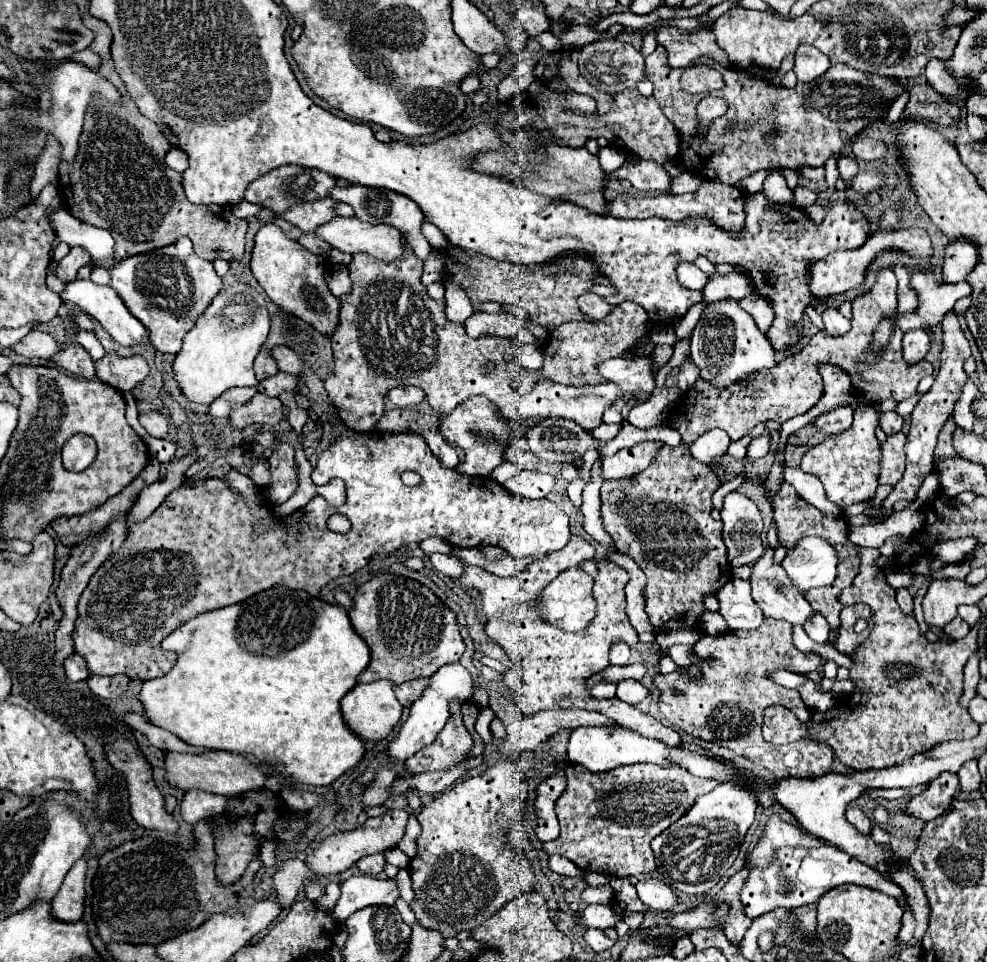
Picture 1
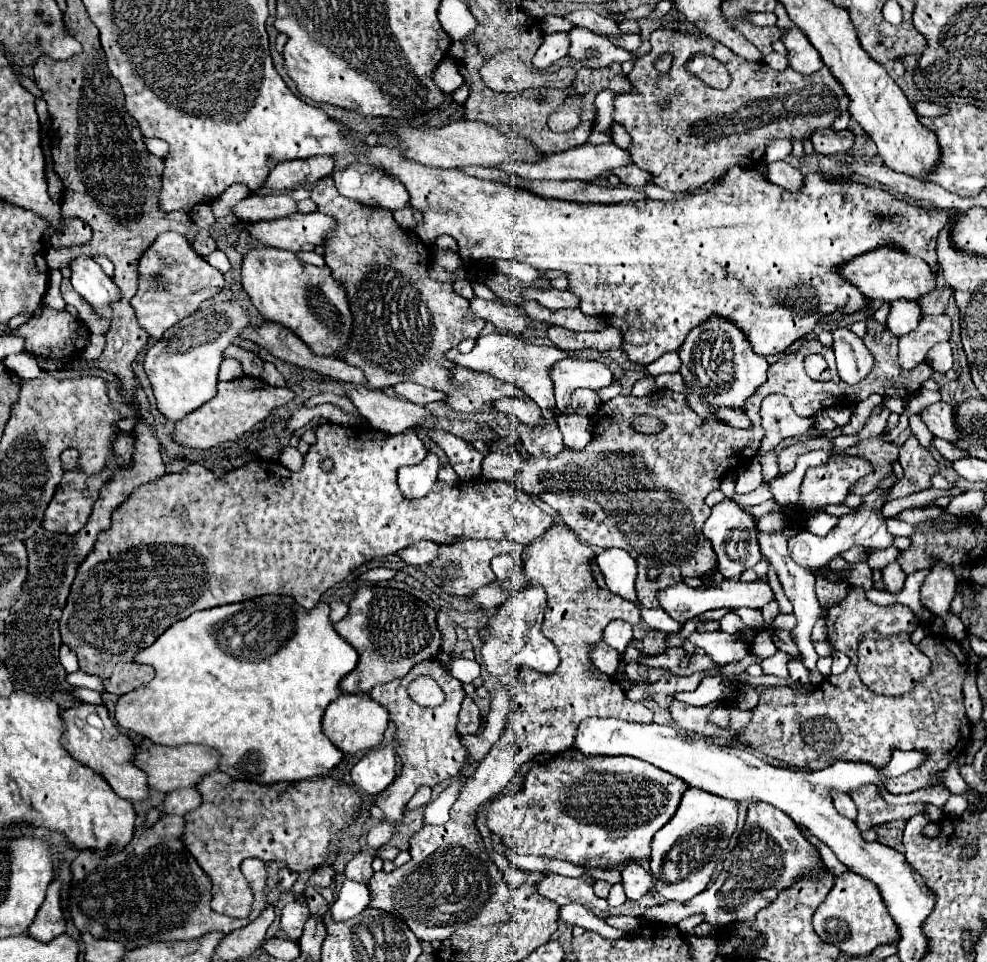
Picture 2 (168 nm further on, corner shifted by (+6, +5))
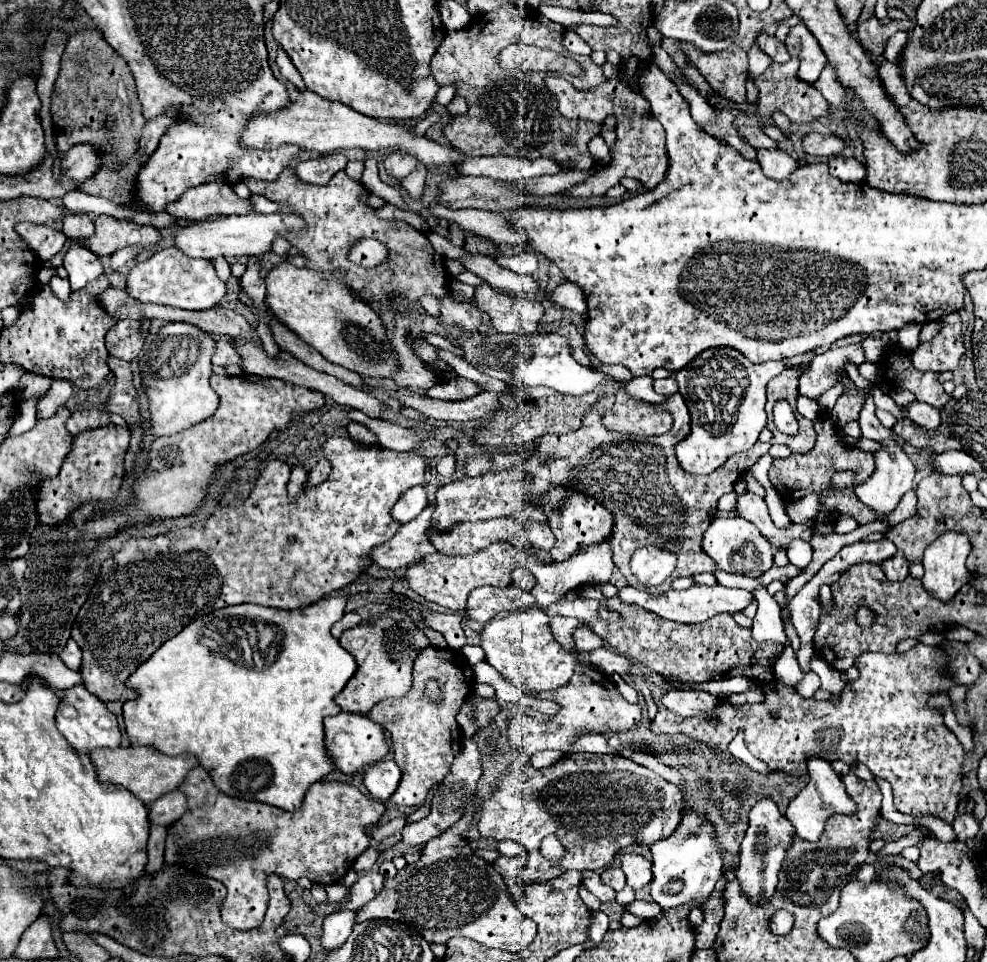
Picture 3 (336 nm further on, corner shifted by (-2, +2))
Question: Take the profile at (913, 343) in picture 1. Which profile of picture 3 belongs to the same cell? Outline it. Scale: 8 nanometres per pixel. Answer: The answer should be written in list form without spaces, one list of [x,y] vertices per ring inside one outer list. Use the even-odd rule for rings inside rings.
[[[950,313],[948,317],[940,319],[942,331],[930,341],[918,345],[918,349],[910,355],[912,365],[918,371],[954,371],[964,355],[964,343],[960,335],[960,315]]]

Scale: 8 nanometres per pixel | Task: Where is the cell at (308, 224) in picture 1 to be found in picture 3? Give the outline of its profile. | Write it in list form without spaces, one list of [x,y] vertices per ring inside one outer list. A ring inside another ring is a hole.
[[[196,185],[166,205],[166,213],[182,221],[206,221],[222,215],[246,215],[254,209],[248,199],[236,197],[230,185]]]

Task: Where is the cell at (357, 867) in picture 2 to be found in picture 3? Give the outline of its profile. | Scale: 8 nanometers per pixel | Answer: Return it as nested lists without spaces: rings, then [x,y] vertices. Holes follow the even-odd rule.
[[[366,871],[358,877],[358,881],[350,887],[350,897],[346,901],[346,905],[340,905],[340,911],[356,911],[360,907],[364,907],[368,901],[372,901],[380,889],[382,889],[382,883],[384,883],[384,877],[376,871]]]

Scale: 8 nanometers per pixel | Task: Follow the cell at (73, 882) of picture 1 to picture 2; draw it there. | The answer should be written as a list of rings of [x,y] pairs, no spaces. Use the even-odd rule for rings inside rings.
[[[52,880],[46,892],[46,900],[28,928],[28,934],[40,942],[48,942],[58,934],[66,932],[66,918],[62,914],[62,904],[60,904],[60,886],[62,886],[60,880]]]

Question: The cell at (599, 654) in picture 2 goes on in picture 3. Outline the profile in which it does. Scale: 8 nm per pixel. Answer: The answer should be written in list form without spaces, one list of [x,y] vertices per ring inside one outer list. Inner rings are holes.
[[[578,627],[574,631],[574,641],[576,641],[576,649],[582,651],[592,651],[596,647],[602,647],[602,639],[590,631],[590,627]]]

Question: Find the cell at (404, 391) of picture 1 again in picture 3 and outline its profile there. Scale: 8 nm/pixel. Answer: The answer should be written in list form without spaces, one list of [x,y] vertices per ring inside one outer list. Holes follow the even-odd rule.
[[[456,377],[450,381],[438,383],[426,391],[428,397],[444,399],[444,401],[462,401],[462,399],[470,399],[478,393],[482,393],[482,387],[470,379],[464,379],[464,377]]]

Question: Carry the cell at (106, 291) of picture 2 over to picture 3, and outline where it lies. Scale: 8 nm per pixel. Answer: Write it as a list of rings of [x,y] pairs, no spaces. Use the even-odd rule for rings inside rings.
[[[80,243],[70,245],[70,251],[66,251],[62,265],[68,271],[68,281],[74,291],[86,287],[86,283],[94,281],[104,273],[104,267],[98,255],[94,255],[90,249],[82,247]]]

